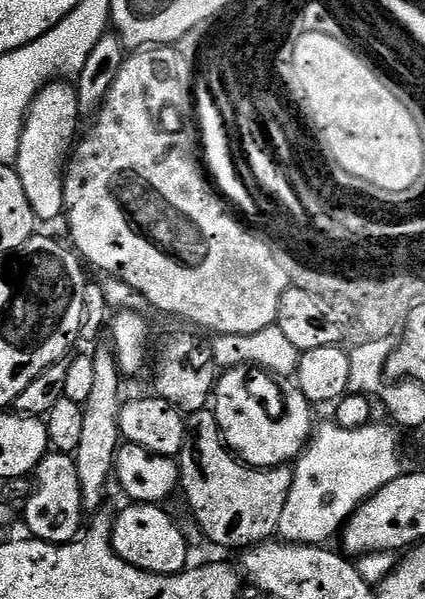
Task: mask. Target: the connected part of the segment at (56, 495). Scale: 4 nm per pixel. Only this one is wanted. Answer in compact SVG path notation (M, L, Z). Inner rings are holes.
M52 450L35 467L33 480L32 493L21 507L21 522L28 527L30 538L56 545L75 542L84 530L85 512L74 454L62 455L61 452Z

